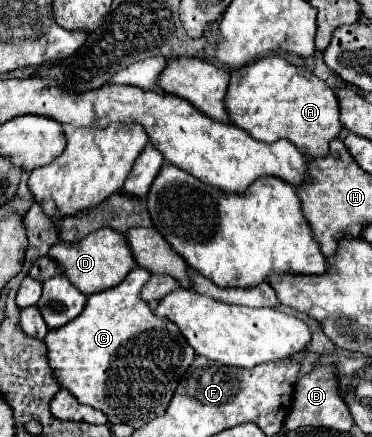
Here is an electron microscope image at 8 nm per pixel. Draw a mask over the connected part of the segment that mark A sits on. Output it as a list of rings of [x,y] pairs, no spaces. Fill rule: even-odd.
[[[266,56],[256,60],[254,64],[248,64],[246,68],[234,70],[226,94],[226,108],[232,118],[232,124],[246,130],[252,138],[260,142],[276,142],[280,138],[288,138],[292,144],[298,146],[298,150],[302,150],[302,154],[310,158],[326,156],[330,140],[338,138],[342,130],[336,92],[324,80],[314,76],[310,70],[298,68],[288,60],[284,60],[282,56]]]

